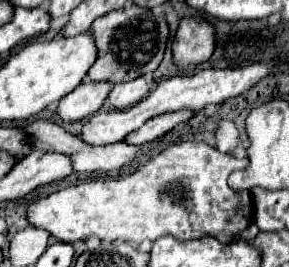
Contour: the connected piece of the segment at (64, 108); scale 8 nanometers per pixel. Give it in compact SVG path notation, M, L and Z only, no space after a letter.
M83 80L71 94L67 94L59 102L57 114L63 118L63 122L85 120L85 118L93 116L105 104L111 88L113 88L111 82Z

